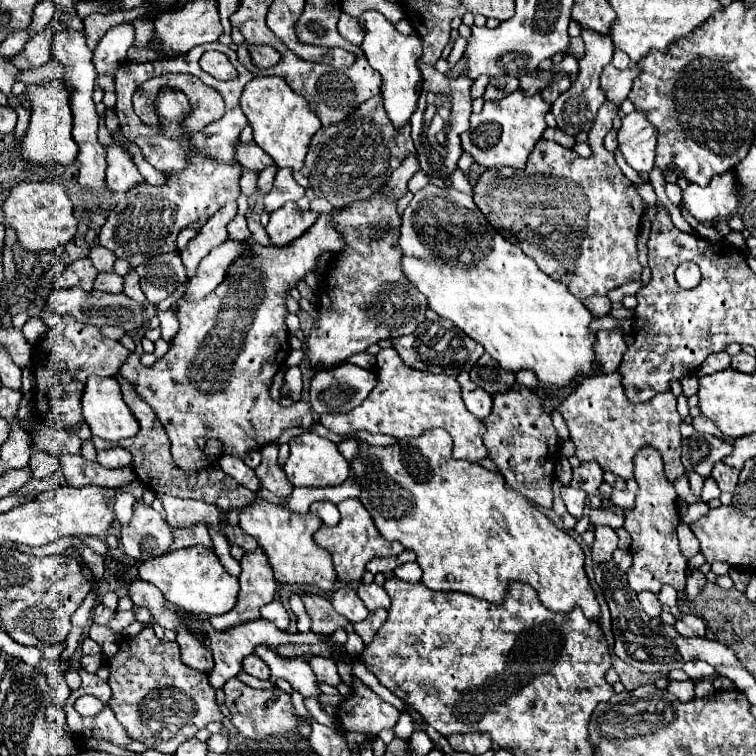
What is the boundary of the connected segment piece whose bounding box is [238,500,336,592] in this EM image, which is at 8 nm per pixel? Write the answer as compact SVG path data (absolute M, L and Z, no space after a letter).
M252 502L248 506L240 508L238 516L240 528L244 534L252 536L258 546L264 550L264 554L270 560L270 566L274 570L276 582L288 582L298 586L318 586L324 592L334 590L336 572L332 566L332 556L328 550L318 546L314 542L314 532L322 526L320 518L316 514L296 514L286 510L280 504L272 502Z

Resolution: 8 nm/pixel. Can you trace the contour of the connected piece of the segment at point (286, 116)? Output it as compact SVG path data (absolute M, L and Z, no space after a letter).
M256 76L252 78L248 84L246 84L246 90L240 98L240 106L248 118L248 122L252 124L254 128L254 142L274 160L274 164L278 168L292 168L292 170L300 170L302 168L302 162L304 162L304 156L308 152L308 146L310 146L310 140L312 136L322 128L320 124L320 118L314 114L312 108L308 108L308 102L296 94L282 76Z

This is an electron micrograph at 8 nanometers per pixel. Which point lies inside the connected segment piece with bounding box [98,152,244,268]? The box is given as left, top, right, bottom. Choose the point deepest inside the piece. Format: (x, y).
(145, 221)

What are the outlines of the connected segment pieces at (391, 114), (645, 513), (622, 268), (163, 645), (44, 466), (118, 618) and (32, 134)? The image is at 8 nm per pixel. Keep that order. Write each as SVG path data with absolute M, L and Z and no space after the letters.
M366 10L358 16L358 22L364 28L364 42L362 42L362 50L368 58L368 64L378 70L382 74L382 98L384 98L384 108L388 112L388 118L392 120L394 126L404 126L410 120L410 114L416 110L418 106L418 90L416 84L420 80L420 70L416 68L420 54L422 54L422 42L418 38L418 34L412 36L404 36L400 34L390 22L388 18L378 12L378 10Z
M642 448L634 458L634 474L638 482L636 506L632 510L624 510L624 528L632 536L630 552L632 552L632 566L628 568L628 584L634 592L648 590L658 594L664 584L674 586L678 592L684 590L684 572L688 570L686 558L679 548L676 526L680 524L678 504L676 504L676 490L674 484L664 478L662 458L652 448Z
M610 102L602 104L592 130L588 132L588 144L592 148L590 158L580 158L570 148L542 138L536 142L532 154L528 156L524 172L510 166L484 170L472 188L474 204L486 216L486 220L508 242L520 246L524 254L534 258L542 272L564 282L568 290L572 290L572 294L580 300L590 296L606 296L608 290L626 282L634 282L642 274L636 252L636 238L646 204L638 194L638 184L632 184L620 172L614 154L604 148L604 136L612 130L612 118L616 116L616 110L618 106L612 106Z
M146 626L138 636L134 638L122 638L118 652L106 660L108 668L110 668L110 676L108 676L108 684L112 688L112 700L110 700L110 708L114 710L118 722L126 728L126 734L136 740L146 744L152 750L158 750L162 754L174 754L176 748L188 740L194 738L194 734L198 730L202 730L206 724L210 722L228 722L220 708L216 706L216 690L210 686L208 676L204 676L202 672L186 666L180 658L180 648L176 646L176 642L162 642L156 638L154 630L150 626Z
M32 448L32 458L30 458L30 468L32 468L32 476L34 478L46 478L52 472L56 472L56 468L60 466L60 462L56 458L52 458L46 452L40 452L36 448Z
M128 610L128 612L116 612L116 616L108 622L108 626L114 630L114 632L122 632L122 628L128 628L130 624L134 622L134 612Z
M50 80L46 84L32 84L26 88L26 98L30 100L30 124L26 130L26 136L22 140L22 150L28 162L34 164L74 164L78 146L72 140L72 110L70 110L70 96L72 86L68 86L64 80Z

